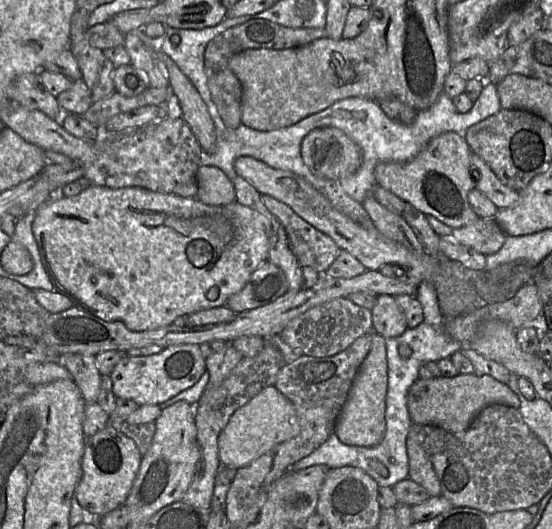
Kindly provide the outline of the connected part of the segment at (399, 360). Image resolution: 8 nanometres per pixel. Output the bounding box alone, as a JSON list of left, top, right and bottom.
[289,321,462,488]

